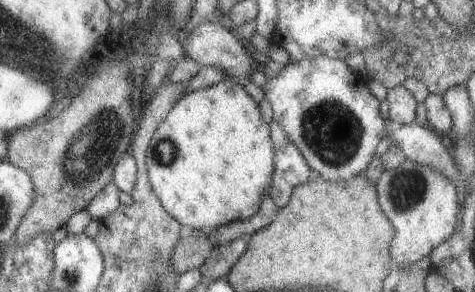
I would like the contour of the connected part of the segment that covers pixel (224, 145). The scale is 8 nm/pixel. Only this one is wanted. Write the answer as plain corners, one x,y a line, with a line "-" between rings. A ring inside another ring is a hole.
226,77
218,83
211,86
197,89
196,91
186,93
175,106
162,118
162,122
156,126
148,149
146,150
147,178
152,188
152,192
158,198
164,211
174,218
180,225
191,226
192,229
203,231
206,235
212,233
216,228
241,220
248,219
258,213
264,196
267,195
269,187
273,182
273,173
275,170
273,162
273,145
271,142
271,129
260,113
259,104
254,102
244,90
242,84
238,83
235,77

